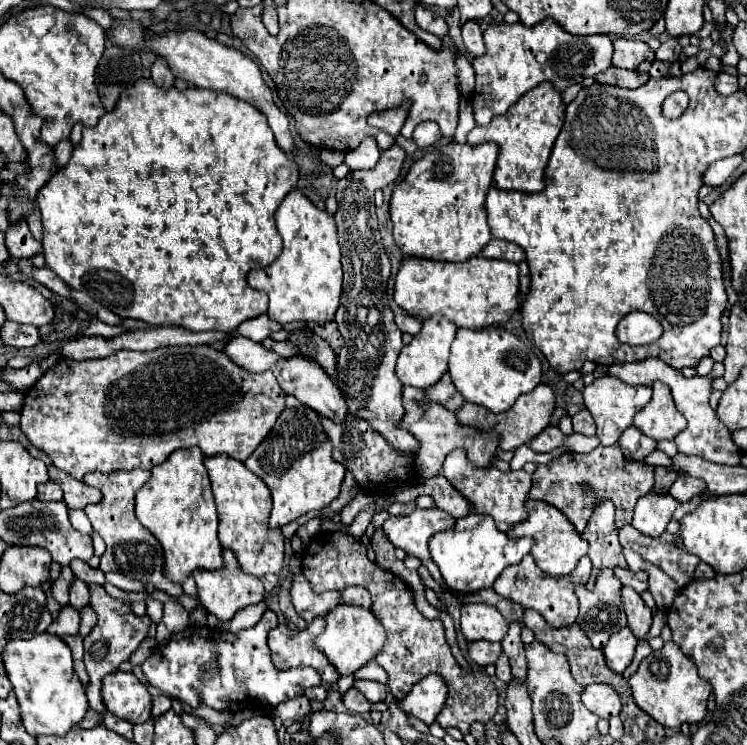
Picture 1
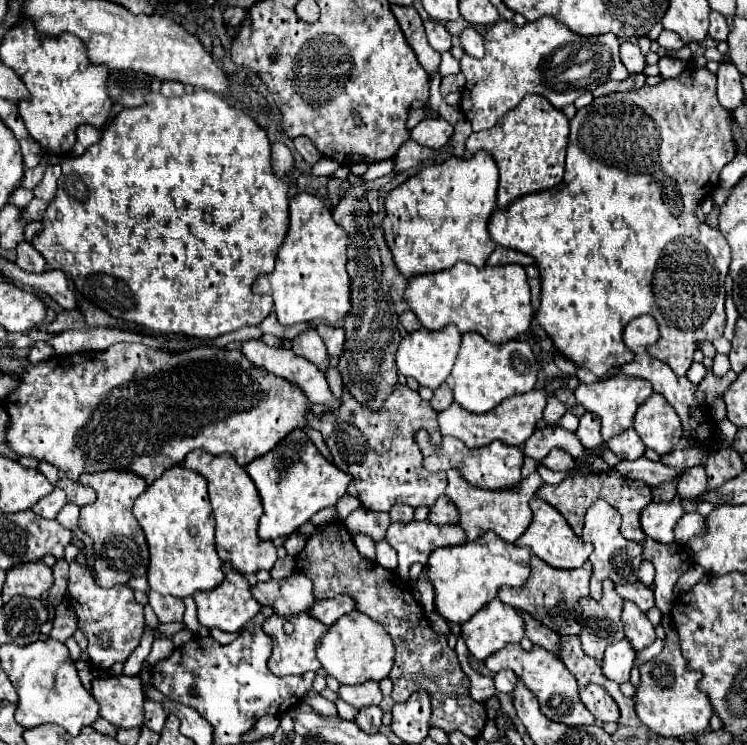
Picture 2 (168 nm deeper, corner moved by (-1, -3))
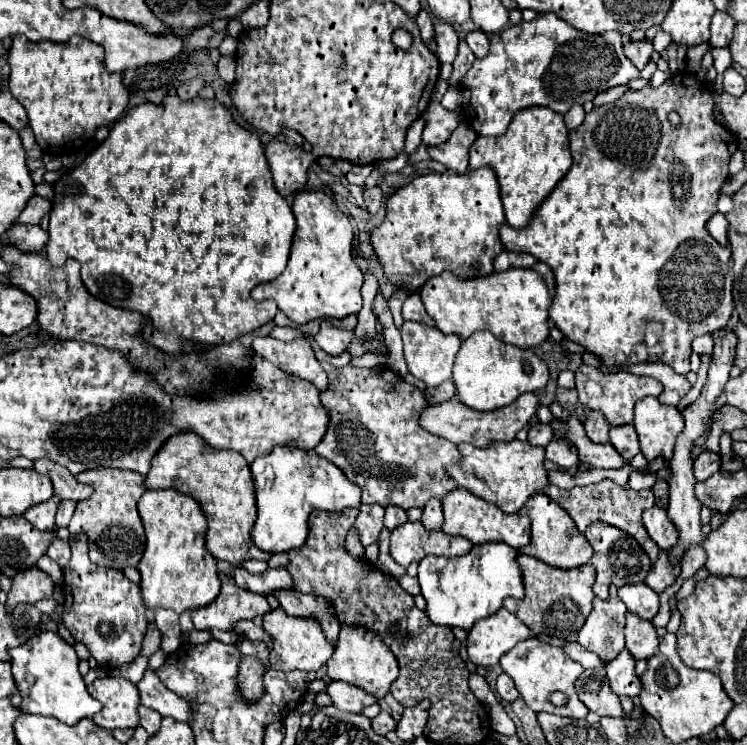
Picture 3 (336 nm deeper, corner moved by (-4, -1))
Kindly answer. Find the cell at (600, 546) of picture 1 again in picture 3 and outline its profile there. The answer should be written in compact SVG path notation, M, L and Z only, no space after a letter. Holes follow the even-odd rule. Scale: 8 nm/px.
M596 521L586 529L586 539L590 541L592 549L594 549L594 557L592 557L592 565L596 567L596 581L594 581L594 593L600 599L608 597L608 587L612 583L616 585L628 585L628 583L642 583L650 571L650 559L644 553L644 549L640 547L640 543L636 543L636 539L628 537L624 531Z

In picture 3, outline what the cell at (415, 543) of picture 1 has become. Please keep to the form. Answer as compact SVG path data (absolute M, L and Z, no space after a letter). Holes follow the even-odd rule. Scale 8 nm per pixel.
M402 523L392 531L390 537L390 555L402 567L408 567L412 561L420 561L426 555L444 555L458 557L466 555L472 549L472 543L464 537L450 537L438 531L426 531L422 523Z

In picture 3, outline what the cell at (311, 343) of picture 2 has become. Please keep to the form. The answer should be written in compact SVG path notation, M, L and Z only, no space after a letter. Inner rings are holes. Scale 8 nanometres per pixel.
M328 363L322 367L328 373L328 387L320 395L330 413L330 425L314 451L340 467L362 489L362 503L422 509L430 497L444 499L446 493L458 487L446 473L446 465L460 461L458 447L422 431L418 425L420 413L426 407L420 389L384 367L364 369L346 365L336 369Z

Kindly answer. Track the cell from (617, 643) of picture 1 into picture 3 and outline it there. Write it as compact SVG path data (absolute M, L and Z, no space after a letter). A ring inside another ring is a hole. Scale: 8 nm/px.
M626 649L616 659L606 663L610 689L618 697L630 697L630 699L634 699L634 697L640 695L642 683L640 683L638 675L634 673L634 665L636 665L636 661L632 659L632 655L628 655Z

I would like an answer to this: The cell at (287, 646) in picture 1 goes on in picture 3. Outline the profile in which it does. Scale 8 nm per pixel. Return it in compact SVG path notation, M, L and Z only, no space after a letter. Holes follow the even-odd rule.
M282 607L264 615L264 631L272 637L272 651L270 651L270 667L280 671L318 671L334 653L334 647L326 641L320 623L310 617L290 617Z

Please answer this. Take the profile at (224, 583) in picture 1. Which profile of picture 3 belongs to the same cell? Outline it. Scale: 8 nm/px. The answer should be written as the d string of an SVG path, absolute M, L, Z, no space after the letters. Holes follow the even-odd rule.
M220 575L222 589L220 595L198 611L192 611L194 629L232 629L238 621L258 619L270 611L270 605L264 595L256 595L252 591L244 591L236 587L230 575Z

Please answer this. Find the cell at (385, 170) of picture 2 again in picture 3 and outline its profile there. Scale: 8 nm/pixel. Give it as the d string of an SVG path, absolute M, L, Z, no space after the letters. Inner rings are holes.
M430 103L422 117L426 121L422 143L426 143L428 147L444 143L462 121L458 111L448 111L440 103Z

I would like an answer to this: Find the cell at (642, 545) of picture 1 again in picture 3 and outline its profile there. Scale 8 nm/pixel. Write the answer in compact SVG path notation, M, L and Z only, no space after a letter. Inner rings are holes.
M660 551L660 559L656 561L656 565L650 569L646 583L656 591L662 593L668 585L672 585L676 581L676 577L680 575L680 567L672 567L668 561L668 551Z

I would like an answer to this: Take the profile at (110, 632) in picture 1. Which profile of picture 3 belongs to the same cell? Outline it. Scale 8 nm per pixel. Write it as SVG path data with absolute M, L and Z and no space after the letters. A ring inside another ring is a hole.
M84 537L72 543L72 557L64 567L64 595L62 623L78 643L88 647L100 667L118 667L138 657L148 627L140 587L128 581L122 571L96 567L88 559L88 543Z

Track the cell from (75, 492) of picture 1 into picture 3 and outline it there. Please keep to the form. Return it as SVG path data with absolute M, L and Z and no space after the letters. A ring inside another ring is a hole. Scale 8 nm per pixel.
M36 459L34 461L34 471L44 473L50 477L52 485L54 485L54 493L60 499L72 499L72 501L82 501L88 499L92 495L92 487L78 483L74 475L70 475L70 471L62 465L56 465L54 461L48 459Z

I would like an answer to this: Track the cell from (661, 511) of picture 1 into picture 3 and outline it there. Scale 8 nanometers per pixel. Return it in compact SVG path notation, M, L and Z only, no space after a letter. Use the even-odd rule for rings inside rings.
M652 507L652 509L644 511L642 523L644 523L644 529L648 531L650 539L660 549L670 549L672 545L676 545L676 527L674 527L674 523L670 523L664 509Z

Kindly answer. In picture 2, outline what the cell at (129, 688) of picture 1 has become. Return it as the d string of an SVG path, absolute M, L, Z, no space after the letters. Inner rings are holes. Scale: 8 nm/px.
M117 675L95 679L91 683L91 695L99 703L99 715L113 723L115 727L131 729L141 727L145 723L143 717L143 681L133 675Z

